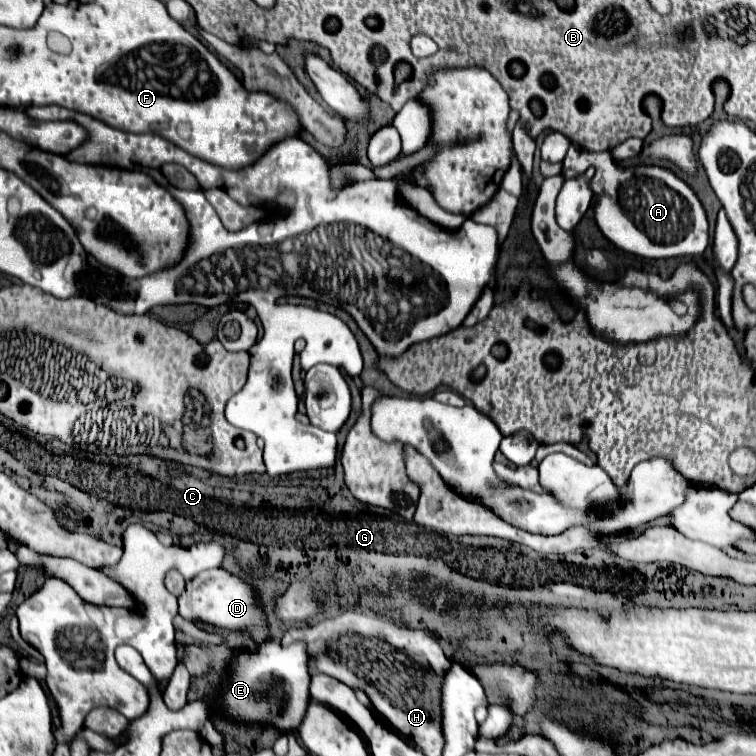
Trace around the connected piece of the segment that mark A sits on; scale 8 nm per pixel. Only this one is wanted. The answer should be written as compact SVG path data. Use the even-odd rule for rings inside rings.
M570 145L564 161L564 179L580 177L590 165L596 173L590 179L594 193L594 221L602 235L618 249L644 257L644 259L668 259L684 255L702 255L708 247L710 231L706 211L692 191L674 171L658 165L614 165L610 153L596 153Z

